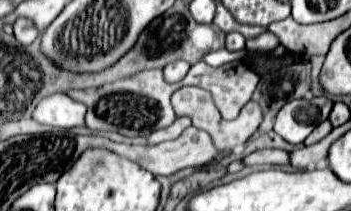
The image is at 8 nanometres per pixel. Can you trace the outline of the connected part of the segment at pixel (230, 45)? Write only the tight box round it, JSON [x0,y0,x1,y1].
[226,33,244,51]

